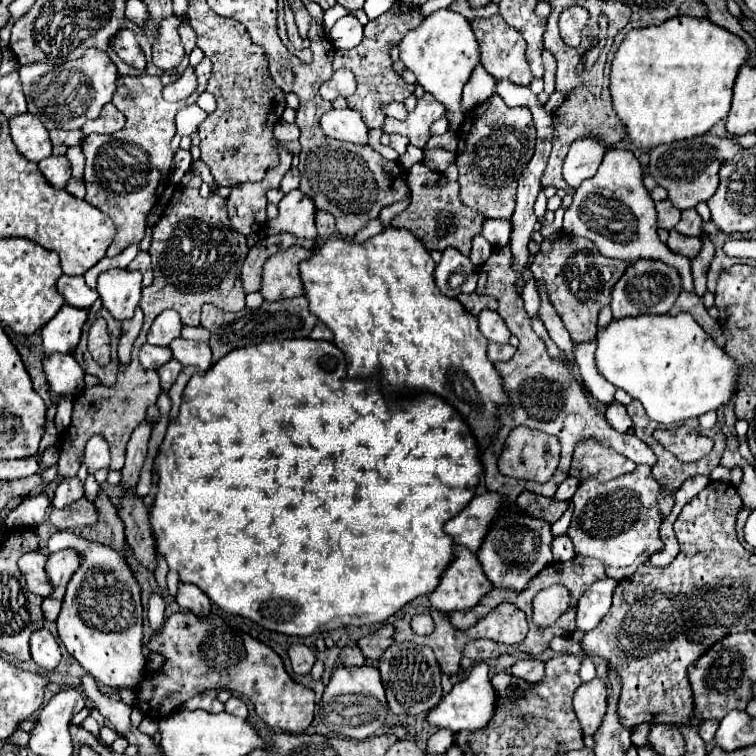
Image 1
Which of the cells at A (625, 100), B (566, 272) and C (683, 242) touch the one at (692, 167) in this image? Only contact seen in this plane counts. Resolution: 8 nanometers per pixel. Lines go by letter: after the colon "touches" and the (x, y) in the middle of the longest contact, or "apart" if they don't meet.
A: touches (677, 140)
B: apart
C: apart

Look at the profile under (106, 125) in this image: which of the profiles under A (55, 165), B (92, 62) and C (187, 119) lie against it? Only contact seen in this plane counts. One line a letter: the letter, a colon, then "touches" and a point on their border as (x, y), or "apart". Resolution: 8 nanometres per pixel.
A: apart
B: touches (96, 117)
C: apart

